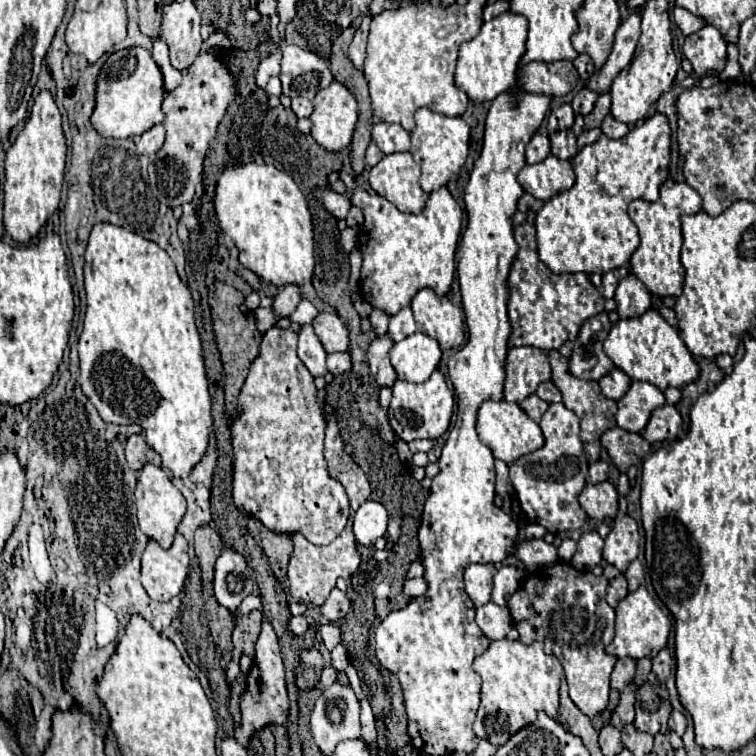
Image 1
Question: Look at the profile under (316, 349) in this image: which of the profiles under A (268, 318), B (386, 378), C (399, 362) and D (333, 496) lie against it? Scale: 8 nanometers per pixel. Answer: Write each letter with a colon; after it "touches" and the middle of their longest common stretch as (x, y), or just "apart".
A: apart
B: apart
C: apart
D: touches (300, 359)

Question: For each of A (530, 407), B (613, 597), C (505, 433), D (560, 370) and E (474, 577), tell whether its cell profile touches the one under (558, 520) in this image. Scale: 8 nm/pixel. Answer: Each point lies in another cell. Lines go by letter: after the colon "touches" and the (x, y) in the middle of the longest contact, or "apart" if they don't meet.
A: touches (544, 413)
B: apart
C: touches (536, 449)
D: touches (577, 417)
E: apart

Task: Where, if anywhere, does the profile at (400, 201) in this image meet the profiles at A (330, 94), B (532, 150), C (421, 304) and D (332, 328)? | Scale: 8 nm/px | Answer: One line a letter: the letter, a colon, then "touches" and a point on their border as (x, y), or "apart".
A: apart
B: apart
C: apart
D: apart

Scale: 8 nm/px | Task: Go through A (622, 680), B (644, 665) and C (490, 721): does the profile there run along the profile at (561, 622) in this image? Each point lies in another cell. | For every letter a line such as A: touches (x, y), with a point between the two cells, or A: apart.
A: touches (611, 672)
B: apart
C: touches (546, 652)

